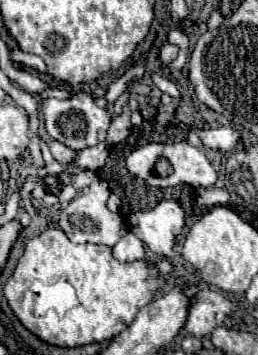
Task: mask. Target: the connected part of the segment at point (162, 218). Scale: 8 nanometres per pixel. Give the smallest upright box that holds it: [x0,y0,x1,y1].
[130,200,196,275]

